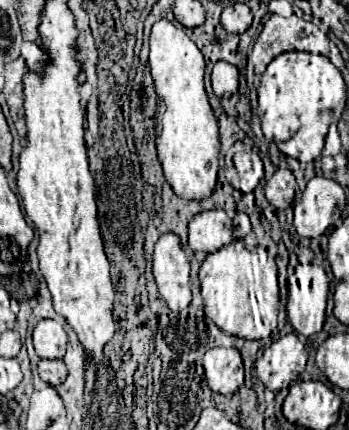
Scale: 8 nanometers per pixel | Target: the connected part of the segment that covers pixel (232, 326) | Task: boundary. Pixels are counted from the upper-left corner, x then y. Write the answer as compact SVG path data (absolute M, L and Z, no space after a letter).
M240 239L232 241L204 259L200 265L200 283L205 317L212 319L224 333L244 339L266 339L276 329L280 304L277 265L275 257L264 249L246 247Z

